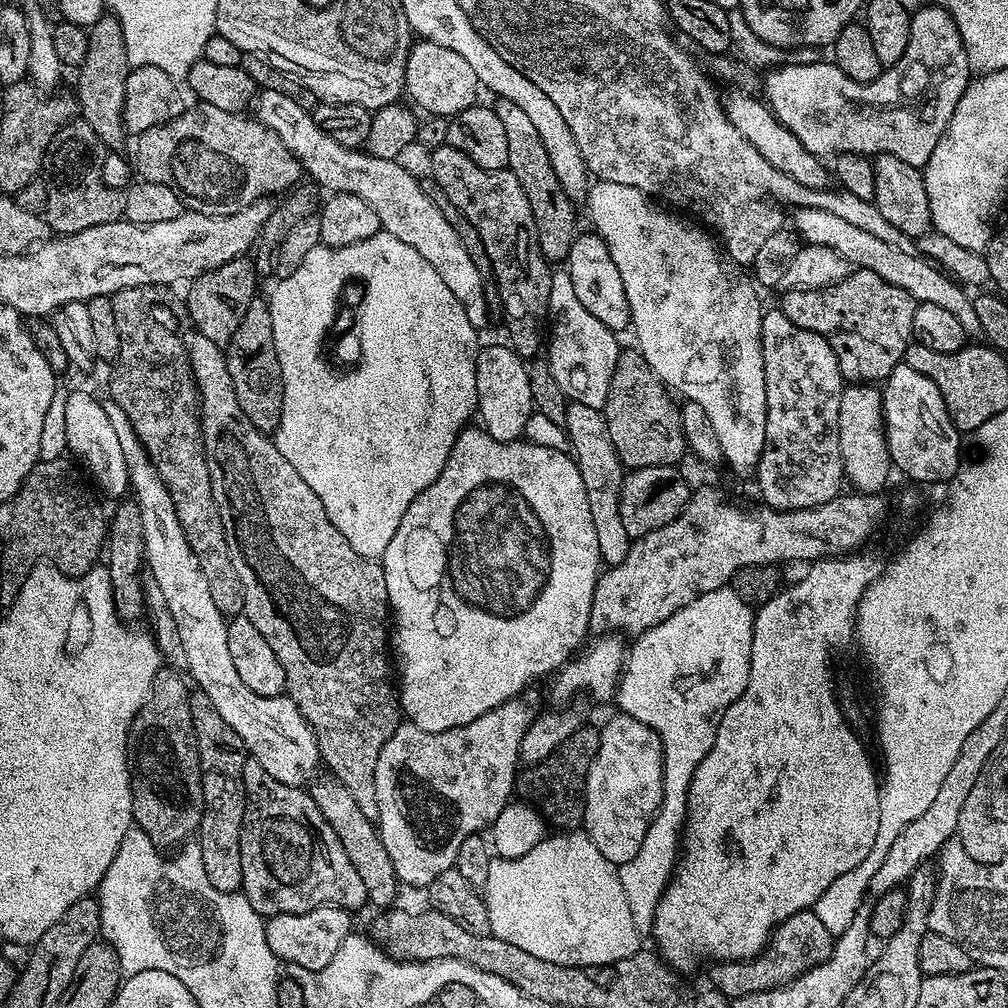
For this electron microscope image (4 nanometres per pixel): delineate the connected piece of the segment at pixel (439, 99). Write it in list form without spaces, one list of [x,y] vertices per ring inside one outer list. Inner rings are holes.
[[[429,40],[417,41],[407,58],[407,78],[405,80],[405,93],[412,98],[426,113],[431,116],[451,118],[462,110],[477,103],[478,96],[466,90],[466,82],[478,82],[474,70],[454,50],[449,50]]]

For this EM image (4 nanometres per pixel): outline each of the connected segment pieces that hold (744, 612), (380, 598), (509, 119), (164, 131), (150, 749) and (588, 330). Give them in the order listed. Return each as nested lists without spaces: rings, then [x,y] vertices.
[[[725,586],[710,590],[710,594],[702,594],[694,598],[690,606],[682,606],[682,610],[670,614],[666,622],[641,632],[635,637],[633,644],[636,645],[633,648],[631,645],[627,653],[619,679],[619,711],[623,715],[638,718],[638,722],[653,728],[660,735],[664,747],[664,793],[660,809],[650,822],[638,854],[634,854],[630,862],[619,865],[622,890],[626,890],[626,902],[634,917],[634,926],[641,934],[651,933],[662,894],[668,889],[672,873],[676,871],[682,851],[684,821],[688,818],[688,791],[694,770],[698,770],[698,762],[702,762],[702,758],[710,754],[710,746],[714,746],[722,714],[726,714],[728,707],[744,693],[752,661],[753,619],[753,609],[742,602],[742,598],[738,598],[735,587]]]
[[[196,334],[193,335],[193,340],[187,341],[188,345],[188,361],[190,362],[190,370],[192,377],[196,383],[196,390],[200,394],[200,429],[202,430],[202,442],[204,443],[204,457],[206,458],[206,466],[210,466],[210,486],[214,494],[214,502],[218,502],[218,514],[221,515],[222,526],[225,527],[226,542],[229,544],[229,558],[234,564],[234,571],[238,574],[238,580],[241,583],[241,592],[244,595],[243,615],[250,618],[250,622],[254,622],[255,628],[262,633],[262,638],[266,638],[266,643],[274,650],[274,655],[278,657],[278,662],[282,662],[282,670],[286,670],[286,695],[294,701],[300,708],[300,713],[306,718],[306,722],[312,728],[313,734],[318,742],[318,750],[323,767],[327,769],[331,775],[338,778],[338,782],[342,782],[342,786],[346,786],[346,790],[350,790],[350,794],[354,798],[354,802],[358,802],[358,807],[362,810],[362,814],[366,814],[366,818],[370,818],[374,822],[378,818],[378,794],[376,793],[376,767],[378,766],[378,754],[382,754],[382,746],[386,746],[386,742],[390,738],[390,734],[394,734],[394,730],[402,722],[402,709],[400,706],[400,698],[398,695],[397,685],[388,677],[388,660],[390,664],[390,609],[388,606],[388,591],[386,590],[386,574],[384,573],[383,563],[377,562],[375,559],[358,554],[358,550],[354,550],[354,546],[350,546],[350,542],[346,542],[346,538],[340,533],[335,526],[330,522],[330,518],[326,514],[326,510],[322,506],[322,498],[318,498],[318,494],[314,494],[314,490],[310,490],[310,486],[306,486],[306,482],[302,482],[302,474],[298,474],[298,470],[294,470],[294,466],[290,466],[290,462],[286,462],[286,458],[282,458],[282,454],[278,450],[275,439],[265,432],[259,432],[254,426],[254,422],[250,422],[250,418],[246,418],[246,414],[242,414],[242,406],[238,406],[238,394],[234,394],[234,382],[230,382],[230,370],[228,369],[228,358],[225,349],[219,344],[210,342],[210,338]]]
[[[497,99],[494,107],[498,118],[502,118],[502,126],[506,126],[506,142],[510,146],[507,169],[514,174],[514,178],[518,178],[518,182],[522,182],[522,190],[526,190],[542,254],[549,262],[567,261],[570,246],[574,246],[578,235],[577,205],[567,196],[566,190],[558,182],[554,167],[551,166],[550,155],[546,152],[546,146],[538,134],[538,126],[534,126],[533,120],[518,107],[518,102]]]
[[[199,102],[193,105],[193,108],[185,107],[184,113],[178,118],[154,126],[135,137],[136,162],[134,160],[134,168],[140,180],[170,186],[170,190],[178,194],[181,205],[187,211],[201,212],[211,216],[238,214],[238,210],[254,202],[279,197],[295,189],[301,183],[300,159],[290,150],[286,150],[282,138],[278,138],[274,130],[270,130],[265,124],[255,119],[247,120],[247,115],[238,112],[218,110],[218,106]]]
[[[161,667],[147,702],[140,707],[140,713],[128,728],[128,762],[132,774],[132,818],[135,827],[141,828],[161,849],[175,849],[183,845],[191,837],[188,835],[191,832],[193,835],[200,827],[204,809],[202,774],[190,714],[190,691],[180,674],[168,667]]]
[[[566,270],[553,271],[548,314],[550,339],[546,344],[546,359],[558,386],[561,387],[569,401],[603,409],[604,403],[608,401],[610,382],[622,351],[622,344],[616,341],[619,340],[617,333],[611,332],[602,322],[598,322],[598,318],[594,318],[594,314],[590,314],[590,310],[586,310],[586,306],[582,306],[582,302],[578,302],[578,293],[574,290],[574,282],[570,282],[570,274]]]

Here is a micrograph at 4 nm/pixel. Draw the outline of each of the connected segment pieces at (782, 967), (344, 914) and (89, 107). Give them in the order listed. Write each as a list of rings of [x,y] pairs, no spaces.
[[[815,911],[799,912],[786,918],[772,929],[768,945],[750,960],[726,960],[711,965],[711,987],[717,988],[730,998],[758,994],[762,990],[774,990],[794,982],[810,969],[826,962],[832,953],[834,937],[816,917]]]
[[[323,904],[302,914],[278,912],[267,917],[264,929],[266,942],[270,942],[270,950],[276,955],[277,961],[285,965],[302,966],[306,970],[322,970],[322,966],[330,966],[330,958],[338,954],[338,946],[353,931],[354,924],[349,909],[338,908],[334,904]]]
[[[111,14],[100,17],[97,24],[87,29],[88,45],[84,63],[78,68],[80,77],[76,80],[75,99],[78,101],[79,115],[98,134],[105,149],[123,149],[126,133],[124,130],[124,99],[126,98],[126,78],[130,65],[126,58],[126,38],[122,34],[120,21]]]

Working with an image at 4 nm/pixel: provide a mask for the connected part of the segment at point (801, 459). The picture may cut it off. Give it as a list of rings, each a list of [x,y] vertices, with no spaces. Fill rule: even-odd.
[[[779,310],[764,312],[762,318],[762,350],[768,391],[766,414],[766,442],[762,458],[754,473],[754,481],[760,487],[760,496],[765,505],[778,512],[813,508],[830,498],[841,495],[840,483],[845,483],[844,463],[840,449],[838,430],[838,406],[842,406],[842,394],[846,387],[840,372],[838,358],[826,338],[810,330],[802,330]]]

